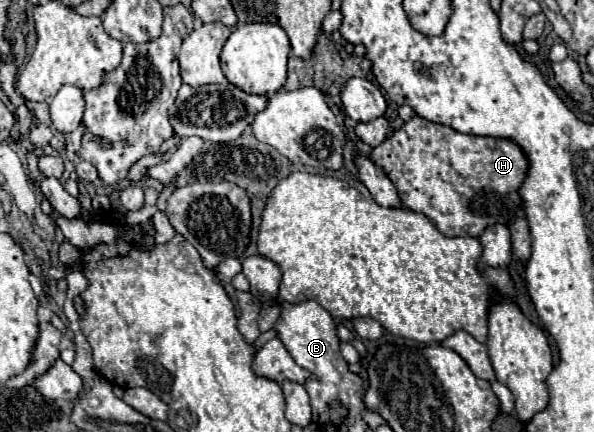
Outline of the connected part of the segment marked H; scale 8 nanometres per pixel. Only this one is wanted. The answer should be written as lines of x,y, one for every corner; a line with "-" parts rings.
415,115
369,157
393,181
403,205
423,213
447,237
479,237
485,227
511,225
523,207
519,189
529,161
509,139
465,135

